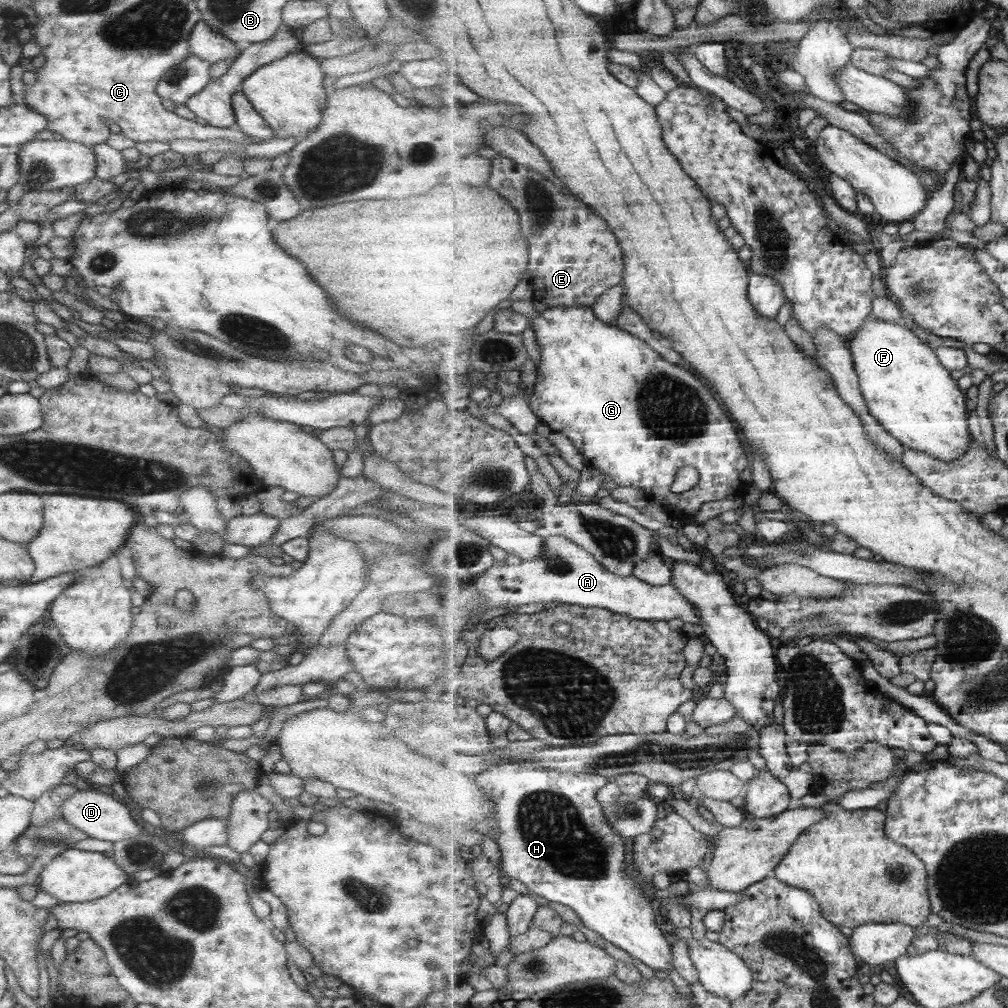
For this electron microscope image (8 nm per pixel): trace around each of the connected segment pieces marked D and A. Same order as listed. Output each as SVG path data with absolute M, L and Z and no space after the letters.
M94 790L75 791L67 795L59 805L60 817L69 823L72 828L79 830L88 838L103 840L111 844L119 840L139 836L143 832L141 826L137 825L133 820L129 810L127 804L114 800L111 795Z
M564 536L544 538L544 552L533 560L519 565L497 566L497 562L471 582L484 597L488 608L517 604L579 604L587 607L607 608L617 614L625 614L643 620L673 620L680 618L695 626L702 622L696 608L673 584L655 586L637 578L634 574L619 576L607 570L590 552Z

